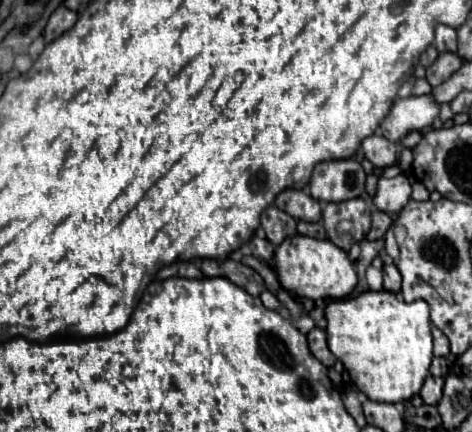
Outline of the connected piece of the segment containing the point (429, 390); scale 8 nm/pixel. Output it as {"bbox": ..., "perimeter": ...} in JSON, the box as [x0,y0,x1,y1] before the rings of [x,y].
{"bbox":[419,375,441,405],"perimeter":[[[427,375],[427,379],[425,379],[419,395],[421,395],[423,403],[427,403],[427,405],[437,405],[437,403],[439,403],[439,399],[441,399],[441,387],[439,387],[439,383],[435,381],[435,377]]]}

